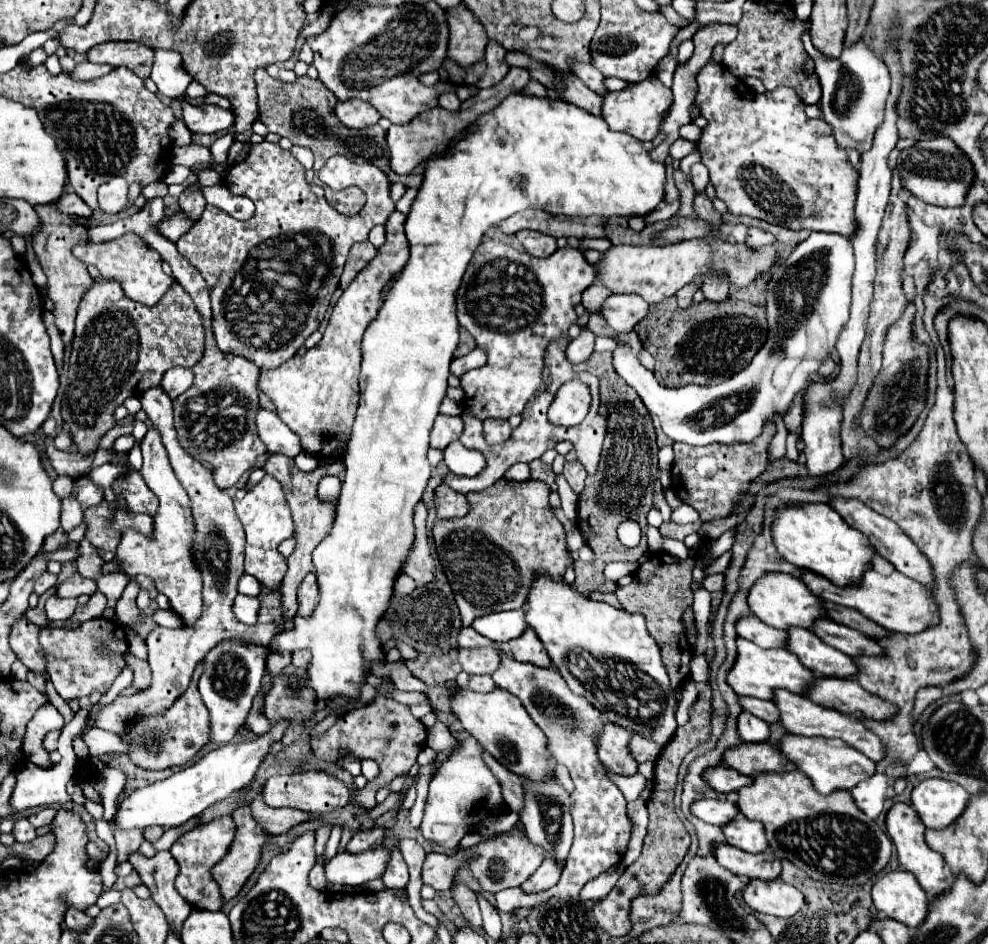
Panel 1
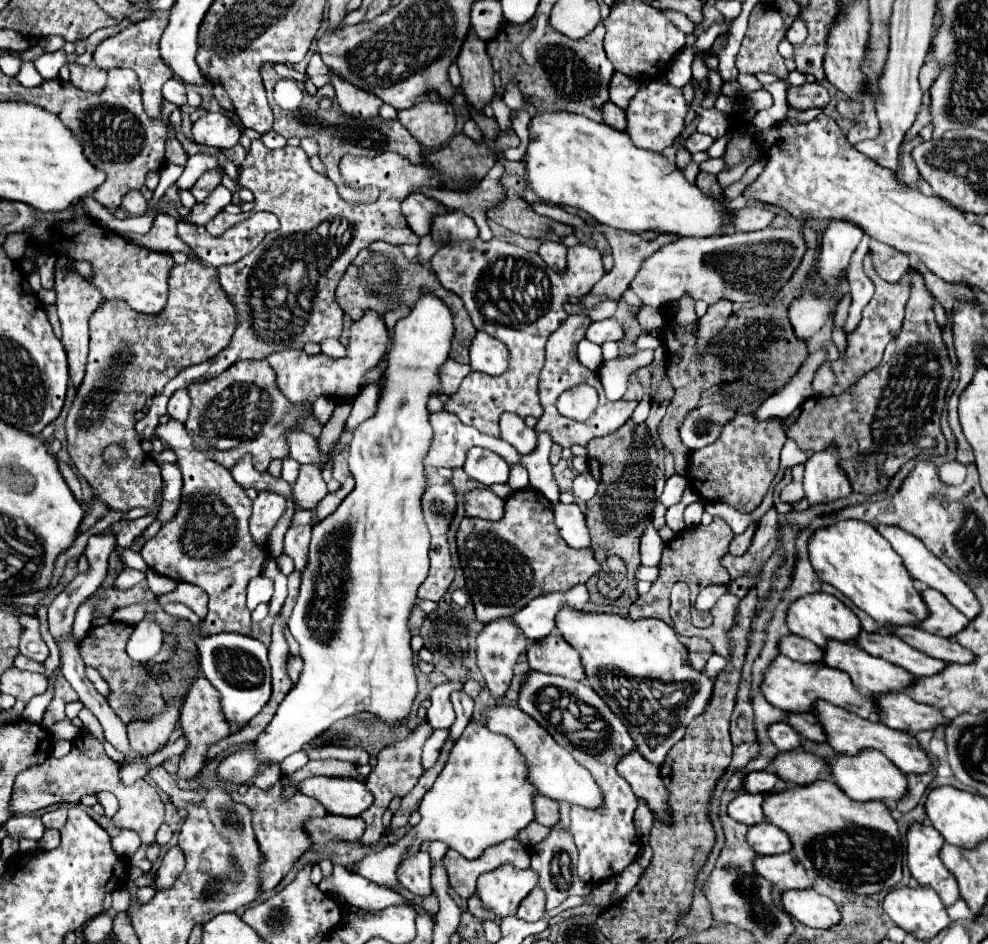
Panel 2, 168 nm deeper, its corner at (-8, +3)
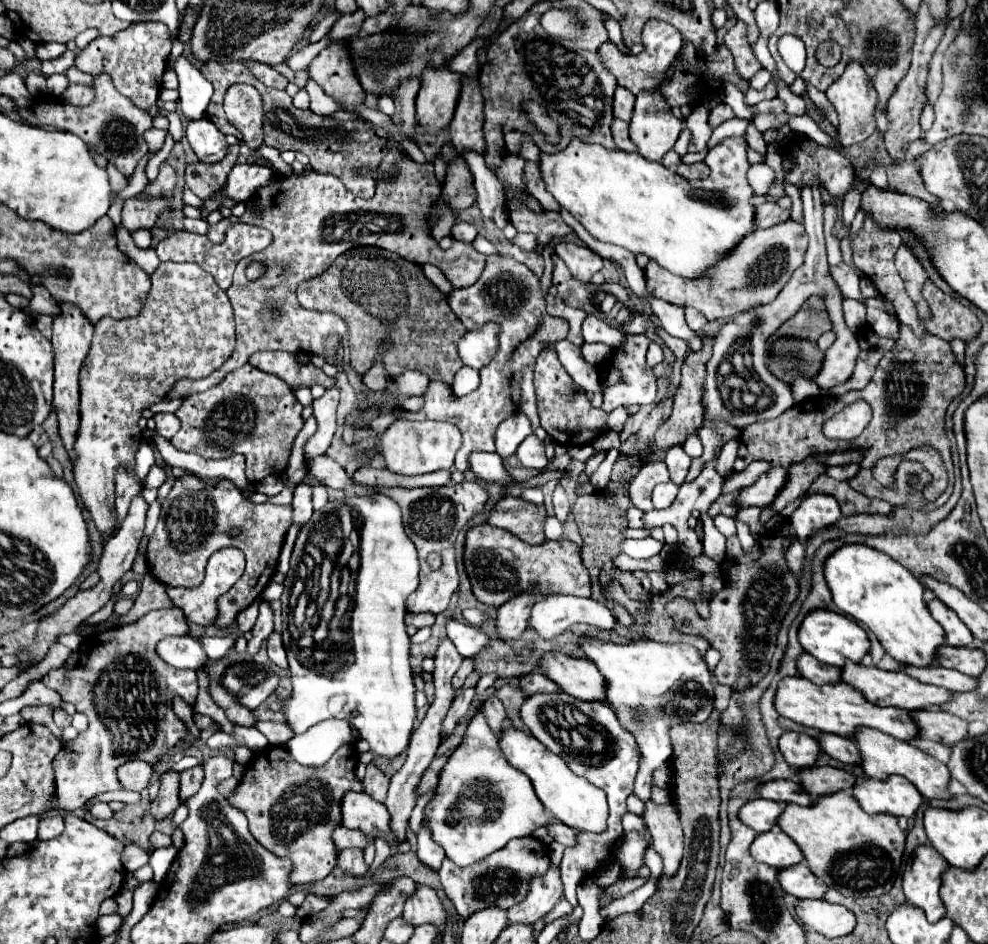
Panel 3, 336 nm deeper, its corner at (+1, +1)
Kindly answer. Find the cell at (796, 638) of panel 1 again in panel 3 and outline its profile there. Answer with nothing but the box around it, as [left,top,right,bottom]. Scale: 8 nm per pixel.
[840,663,950,711]

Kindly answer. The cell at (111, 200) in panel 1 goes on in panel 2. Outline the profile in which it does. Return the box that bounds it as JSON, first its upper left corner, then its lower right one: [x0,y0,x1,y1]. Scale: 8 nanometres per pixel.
[121,191,147,215]

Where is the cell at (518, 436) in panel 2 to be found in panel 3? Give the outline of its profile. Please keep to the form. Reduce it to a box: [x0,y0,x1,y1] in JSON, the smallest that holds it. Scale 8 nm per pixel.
[516,435,548,469]

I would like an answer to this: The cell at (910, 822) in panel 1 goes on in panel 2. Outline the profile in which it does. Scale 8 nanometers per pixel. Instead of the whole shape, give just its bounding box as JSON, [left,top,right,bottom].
[907,825,959,905]

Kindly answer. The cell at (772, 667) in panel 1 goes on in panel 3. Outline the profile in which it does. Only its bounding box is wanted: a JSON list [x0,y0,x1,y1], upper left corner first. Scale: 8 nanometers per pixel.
[774,675,916,741]

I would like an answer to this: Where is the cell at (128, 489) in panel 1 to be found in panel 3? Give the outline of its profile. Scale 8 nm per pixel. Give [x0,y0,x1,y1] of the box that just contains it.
[72,261,234,535]

